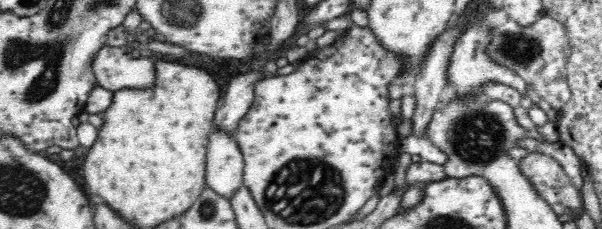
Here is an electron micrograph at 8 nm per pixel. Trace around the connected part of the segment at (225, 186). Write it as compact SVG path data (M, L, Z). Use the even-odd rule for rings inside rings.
M212 130L206 152L205 185L229 200L244 186L243 155L235 136Z

